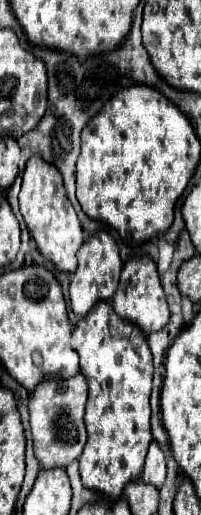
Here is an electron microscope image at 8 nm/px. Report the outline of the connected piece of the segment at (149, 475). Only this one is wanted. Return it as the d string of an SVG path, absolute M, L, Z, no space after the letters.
M152 442L150 448L148 448L148 454L146 454L146 466L144 466L144 472L142 472L142 480L146 484L152 484L152 486L160 488L164 478L166 478L164 454L162 454L160 446L156 442Z

